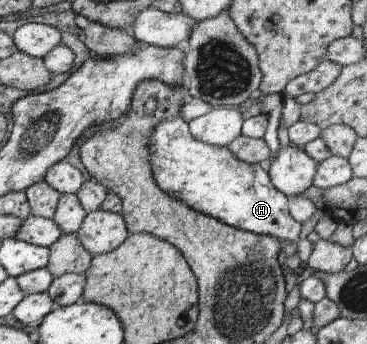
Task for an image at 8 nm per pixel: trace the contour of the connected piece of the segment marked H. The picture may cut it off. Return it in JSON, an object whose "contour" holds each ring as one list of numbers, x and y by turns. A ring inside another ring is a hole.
{"contour":[[180,116,161,120,149,132,148,164,155,185,196,212,234,228,297,242,300,223,288,212,288,197,274,188,259,163,238,160,228,147,194,138]]}

